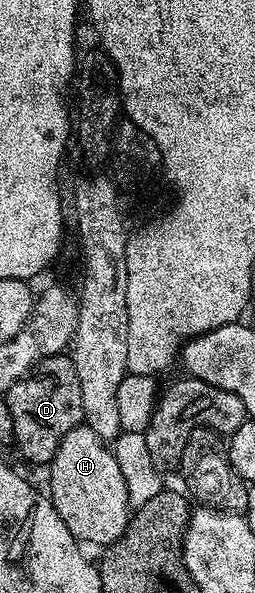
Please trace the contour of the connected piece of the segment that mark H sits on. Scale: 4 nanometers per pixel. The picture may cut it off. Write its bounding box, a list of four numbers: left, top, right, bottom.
[49,422,133,546]

